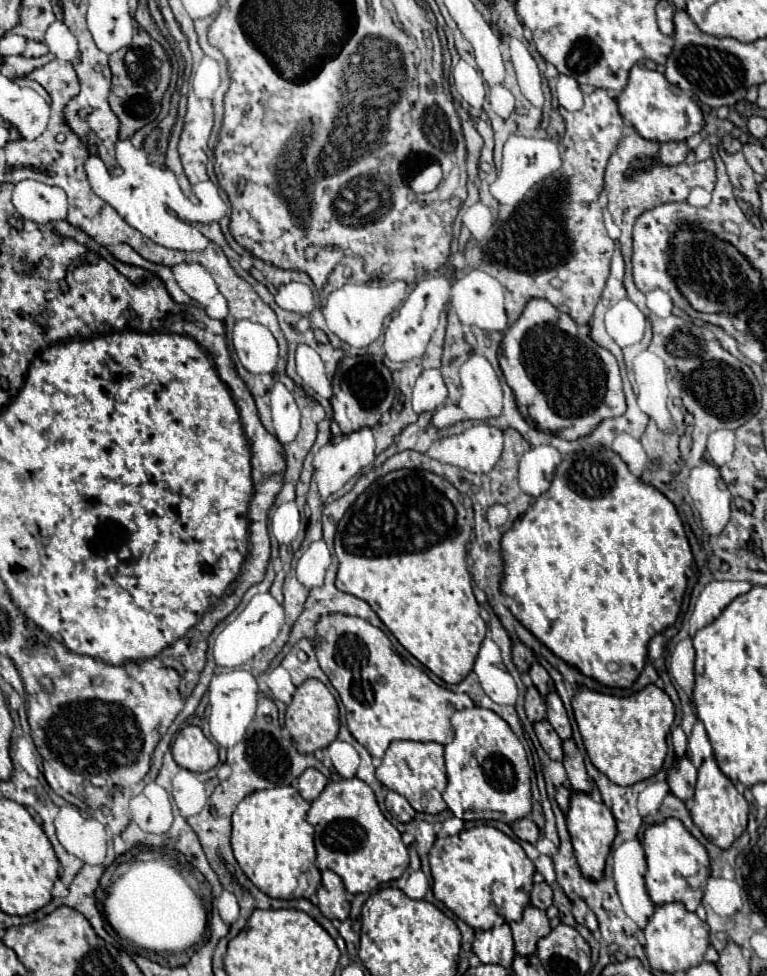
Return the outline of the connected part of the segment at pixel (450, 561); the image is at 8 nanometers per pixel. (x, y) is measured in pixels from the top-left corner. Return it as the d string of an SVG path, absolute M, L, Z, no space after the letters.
M399 469L373 481L339 521L335 555L339 561L337 589L371 605L397 641L445 683L461 683L473 669L487 625L471 589L467 571L467 543L473 531L471 511L465 509L461 493L431 471Z

